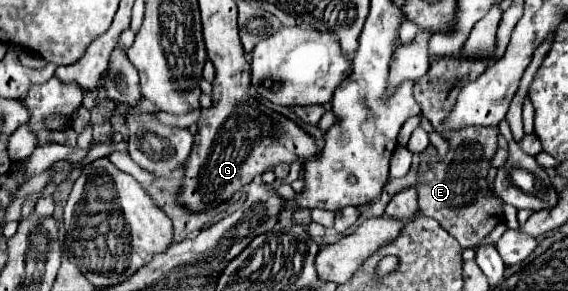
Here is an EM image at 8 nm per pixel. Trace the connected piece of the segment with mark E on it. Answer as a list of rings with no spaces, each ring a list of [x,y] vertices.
[[[470,126],[460,132],[448,134],[450,152],[446,158],[436,158],[430,170],[418,182],[418,206],[424,216],[430,216],[448,230],[462,248],[474,248],[486,234],[504,222],[504,202],[492,192],[488,182],[492,170],[492,158],[498,150],[498,128]]]

